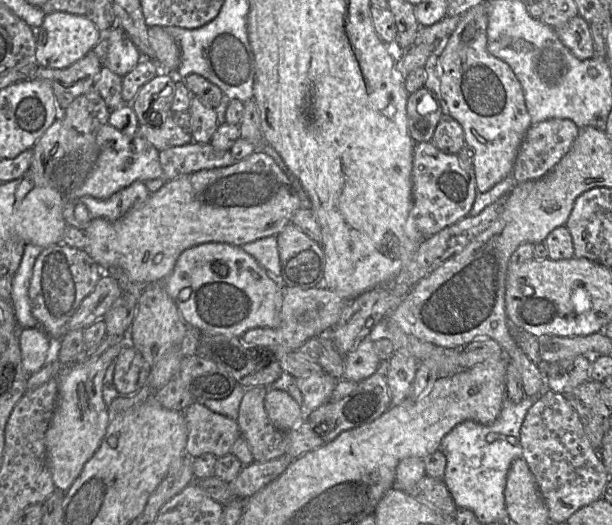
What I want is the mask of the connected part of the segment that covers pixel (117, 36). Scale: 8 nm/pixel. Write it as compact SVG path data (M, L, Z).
M115 26L108 32L102 32L108 41L108 51L103 66L113 73L124 77L143 59L126 32Z

